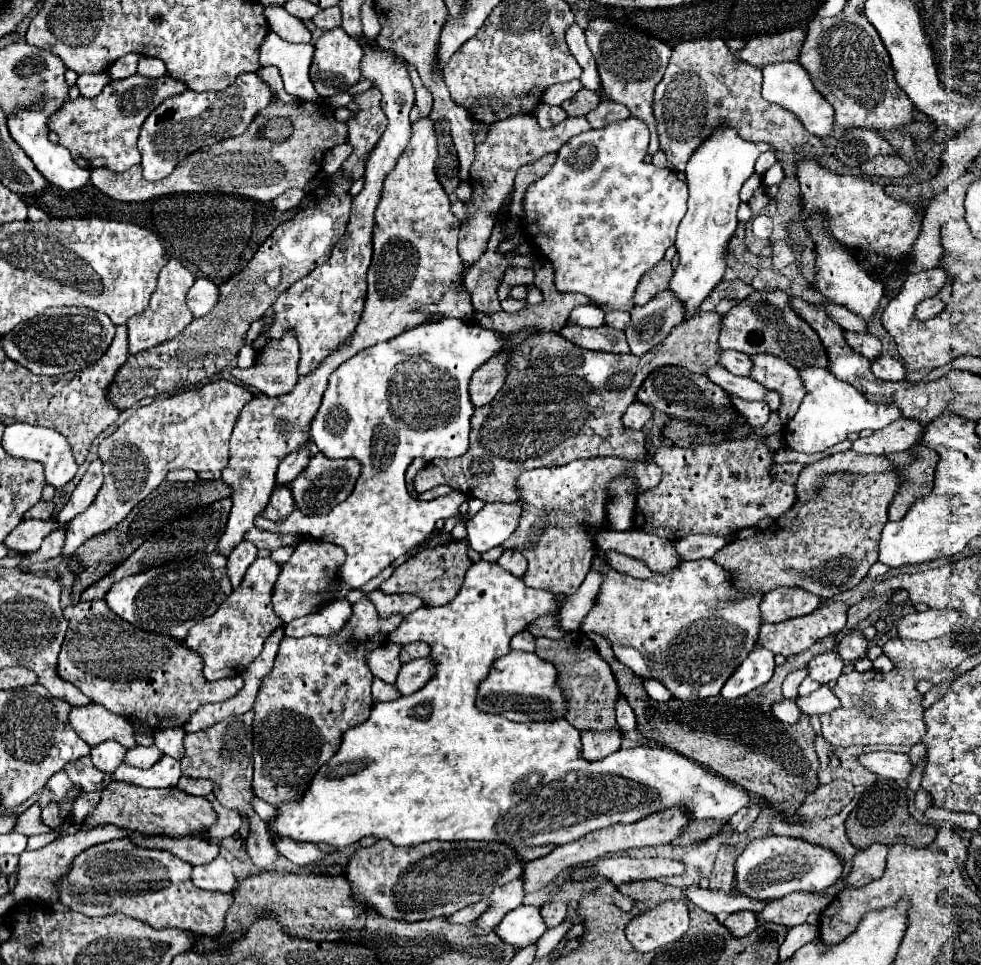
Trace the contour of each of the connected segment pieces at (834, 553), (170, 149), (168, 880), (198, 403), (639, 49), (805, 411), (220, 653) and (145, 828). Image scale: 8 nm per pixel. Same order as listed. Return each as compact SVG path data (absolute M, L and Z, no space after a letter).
M844 471L824 475L824 487L820 487L818 499L810 503L796 499L788 515L782 515L768 529L748 539L734 539L724 545L712 561L730 573L736 589L748 593L768 593L784 585L804 589L824 601L854 589L878 561L880 533L888 521L888 507L900 485L900 471L872 475Z
M258 73L238 75L232 87L226 87L220 93L194 93L186 89L180 95L168 97L162 101L142 125L138 137L138 151L142 155L142 169L146 181L160 181L168 177L174 167L190 153L200 151L202 147L214 145L222 139L236 137L246 131L252 119L272 101L270 87L260 79Z
M114 839L82 851L60 883L58 895L72 911L80 911L88 917L124 913L152 927L176 927L220 939L234 893L202 891L194 887L190 873L192 865L168 851L136 847L130 839Z
M220 379L172 397L154 399L130 415L98 445L98 455L104 463L104 485L88 511L70 521L64 549L72 553L92 535L112 529L166 479L168 471L222 471L228 465L228 439L234 421L252 397L246 387Z
M592 19L586 29L586 41L596 57L604 95L610 101L628 107L632 117L644 119L644 123L650 129L648 153L654 155L658 151L658 135L656 135L656 119L652 115L652 99L654 99L654 89L662 81L662 75L668 67L672 49L662 41L654 39L652 35L646 35L644 31L638 31L628 25L620 25L612 19Z
M808 367L800 371L800 377L806 387L806 397L794 415L794 419L782 429L784 441L790 449L800 451L800 453L820 453L836 443L847 439L848 433L869 429L880 430L892 421L901 417L901 413L894 405L872 404L866 401L862 395L858 395L858 389L852 387L850 383L844 383L836 379L828 369L816 369Z
M270 557L256 559L248 567L240 587L236 587L226 597L226 601L218 607L218 611L202 619L188 631L184 645L202 657L204 679L218 681L218 679L234 677L246 671L248 665L260 655L264 641L280 625L282 625L282 619L278 619L270 603Z
M110 781L108 787L102 791L100 803L94 807L92 813L86 815L82 829L96 827L96 825L116 825L120 829L138 831L146 837L200 837L208 839L208 829L216 823L218 815L212 809L210 801L204 797L194 797L178 787L170 789L144 789L132 787L132 783L116 783Z

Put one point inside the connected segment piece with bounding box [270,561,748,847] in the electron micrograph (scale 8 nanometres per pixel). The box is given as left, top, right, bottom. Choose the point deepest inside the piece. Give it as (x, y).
(428, 766)

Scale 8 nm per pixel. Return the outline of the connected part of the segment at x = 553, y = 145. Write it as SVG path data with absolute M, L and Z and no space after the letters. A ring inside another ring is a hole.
M516 115L516 117L510 117L510 119L490 125L488 137L482 145L476 147L476 159L472 163L472 177L470 177L470 185L474 189L472 199L470 199L470 203L462 203L462 201L452 203L454 215L464 221L464 225L460 229L458 253L464 259L466 267L476 263L476 259L480 259L480 255L486 251L486 243L490 239L492 227L496 225L496 213L498 213L500 205L504 203L506 195L512 191L516 171L522 165L540 159L540 155L558 151L568 139L572 139L574 135L580 135L584 131L590 131L590 129L592 127L586 117L570 117L564 123L552 127L548 131L542 129L532 115Z

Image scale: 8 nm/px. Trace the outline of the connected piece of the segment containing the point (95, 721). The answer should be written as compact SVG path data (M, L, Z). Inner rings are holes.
M92 703L86 707L74 707L70 711L70 725L90 747L96 747L104 741L118 741L126 749L136 747L134 729L128 719L122 715L114 715L108 709Z

